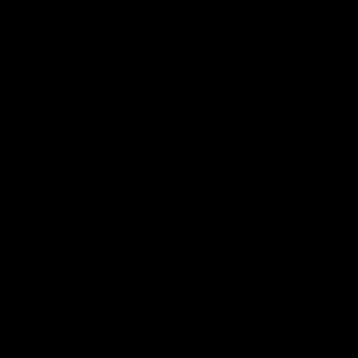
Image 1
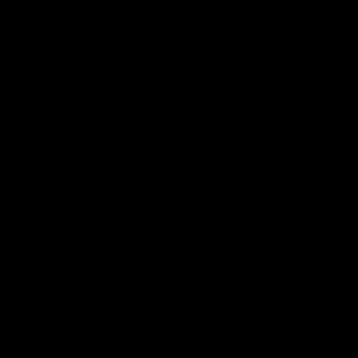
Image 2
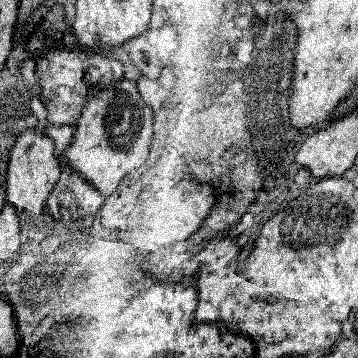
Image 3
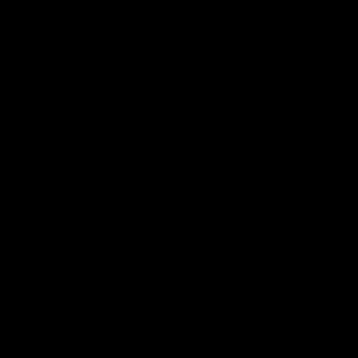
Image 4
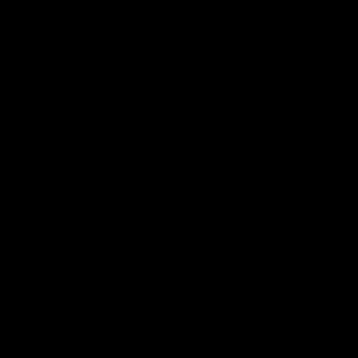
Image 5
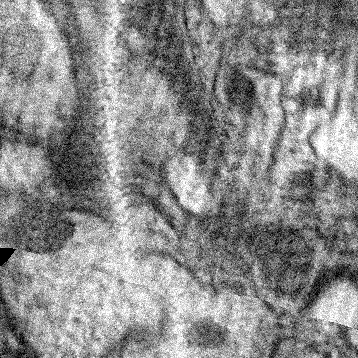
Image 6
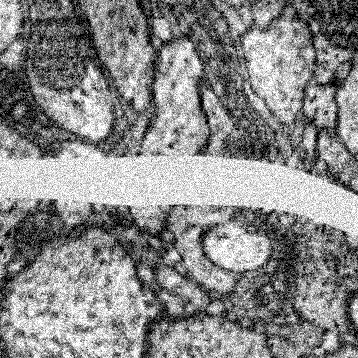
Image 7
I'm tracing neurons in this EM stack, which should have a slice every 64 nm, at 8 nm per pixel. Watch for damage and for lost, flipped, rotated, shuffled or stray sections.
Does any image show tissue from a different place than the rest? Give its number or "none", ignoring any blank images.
none

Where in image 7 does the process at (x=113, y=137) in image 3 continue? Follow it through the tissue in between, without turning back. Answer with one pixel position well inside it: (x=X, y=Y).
(x=281, y=60)

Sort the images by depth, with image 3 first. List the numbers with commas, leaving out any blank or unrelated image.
3, 6, 7

